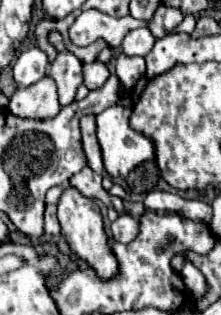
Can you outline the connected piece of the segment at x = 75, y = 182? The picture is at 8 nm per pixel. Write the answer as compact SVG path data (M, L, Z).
M84 167L82 171L78 171L74 177L70 177L70 185L74 187L74 189L78 189L84 197L88 197L88 199L100 199L106 207L114 207L120 215L124 213L124 207L122 207L122 199L118 199L118 197L112 197L104 187L102 187L103 177L100 175L96 175L90 167Z

